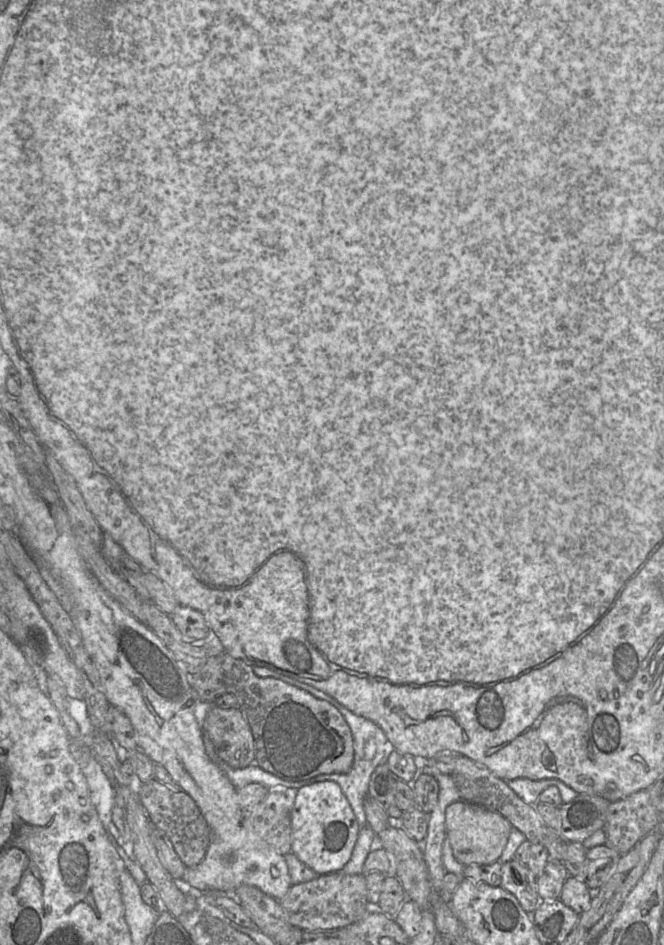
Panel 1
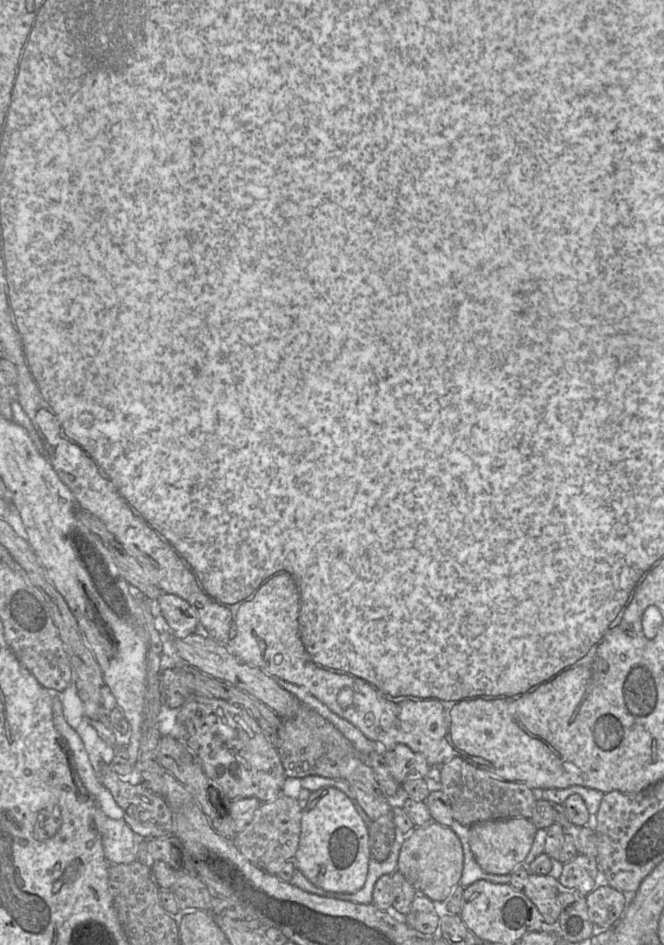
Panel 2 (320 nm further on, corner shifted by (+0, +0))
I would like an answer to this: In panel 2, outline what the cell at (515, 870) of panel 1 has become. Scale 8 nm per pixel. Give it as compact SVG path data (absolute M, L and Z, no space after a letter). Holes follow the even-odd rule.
M530 873L523 893L536 905L545 923L555 924L560 914L557 896L562 888L559 881L550 874Z

